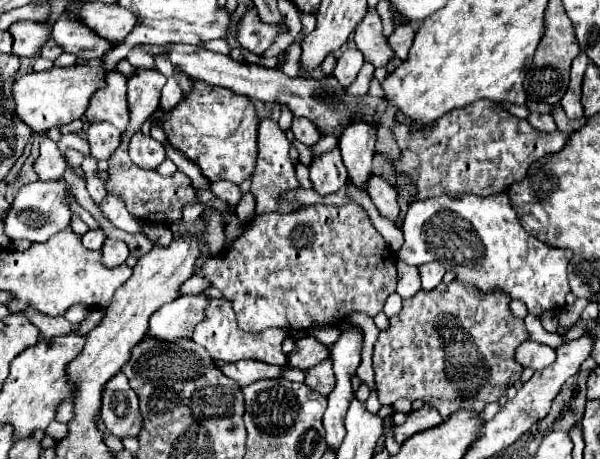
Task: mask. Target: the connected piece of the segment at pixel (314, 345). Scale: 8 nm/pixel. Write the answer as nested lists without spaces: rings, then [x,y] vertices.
[[[311,335],[297,339],[295,351],[289,353],[289,365],[295,369],[301,369],[301,371],[315,367],[323,359],[329,359],[329,347]]]

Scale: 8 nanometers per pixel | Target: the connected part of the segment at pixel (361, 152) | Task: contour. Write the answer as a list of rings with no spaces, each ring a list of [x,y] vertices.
[[[357,121],[345,129],[339,141],[343,163],[349,173],[349,183],[361,191],[365,191],[365,179],[373,175],[371,161],[375,155],[375,129],[375,125]]]

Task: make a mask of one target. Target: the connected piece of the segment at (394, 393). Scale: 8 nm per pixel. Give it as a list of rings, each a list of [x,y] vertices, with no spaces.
[[[451,281],[449,285],[441,283],[441,285],[437,285],[435,289],[431,289],[431,291],[423,291],[423,289],[421,289],[421,291],[417,291],[417,295],[413,295],[411,299],[405,299],[401,313],[397,313],[397,315],[393,315],[393,317],[389,319],[389,327],[383,329],[383,331],[379,333],[379,337],[377,337],[377,341],[375,341],[373,369],[375,369],[375,381],[377,381],[379,403],[381,403],[381,405],[393,405],[397,399],[409,399],[409,401],[421,399],[423,403],[433,405],[433,407],[447,419],[447,417],[451,417],[455,411],[467,409],[467,411],[479,413],[479,411],[485,409],[487,403],[499,401],[499,397],[505,395],[505,391],[507,391],[507,389],[521,377],[521,373],[523,373],[523,367],[513,359],[513,353],[515,353],[515,349],[517,349],[523,341],[529,339],[529,333],[527,333],[527,329],[525,329],[523,319],[513,317],[513,313],[511,313],[511,309],[509,309],[509,303],[511,303],[511,299],[509,299],[509,295],[505,295],[503,291],[483,293],[483,291],[477,291],[477,287],[469,287],[469,285],[465,285],[465,283],[455,283],[455,281]]]

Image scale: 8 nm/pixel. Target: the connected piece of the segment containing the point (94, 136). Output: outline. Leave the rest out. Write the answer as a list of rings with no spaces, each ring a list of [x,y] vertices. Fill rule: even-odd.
[[[95,123],[87,129],[91,155],[97,160],[108,160],[121,143],[121,133],[109,123]]]

